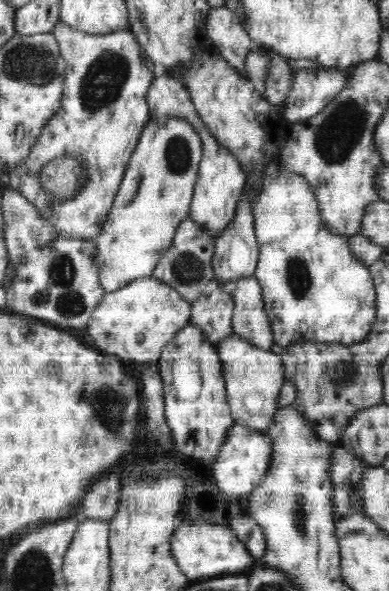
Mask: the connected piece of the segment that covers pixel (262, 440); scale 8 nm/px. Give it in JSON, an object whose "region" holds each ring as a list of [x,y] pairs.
{"region":[[[240,423],[230,426],[228,438],[222,444],[214,464],[210,467],[218,491],[231,496],[249,496],[254,489],[262,484],[264,476],[268,474],[270,458],[272,458],[272,442],[270,442],[268,432],[254,431]]]}

